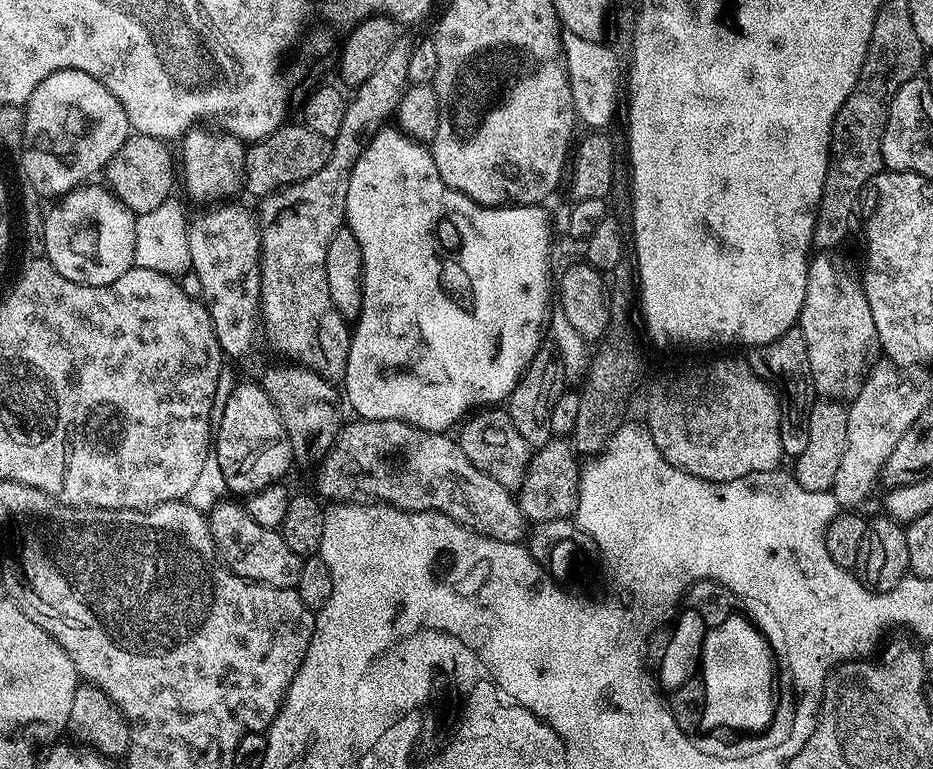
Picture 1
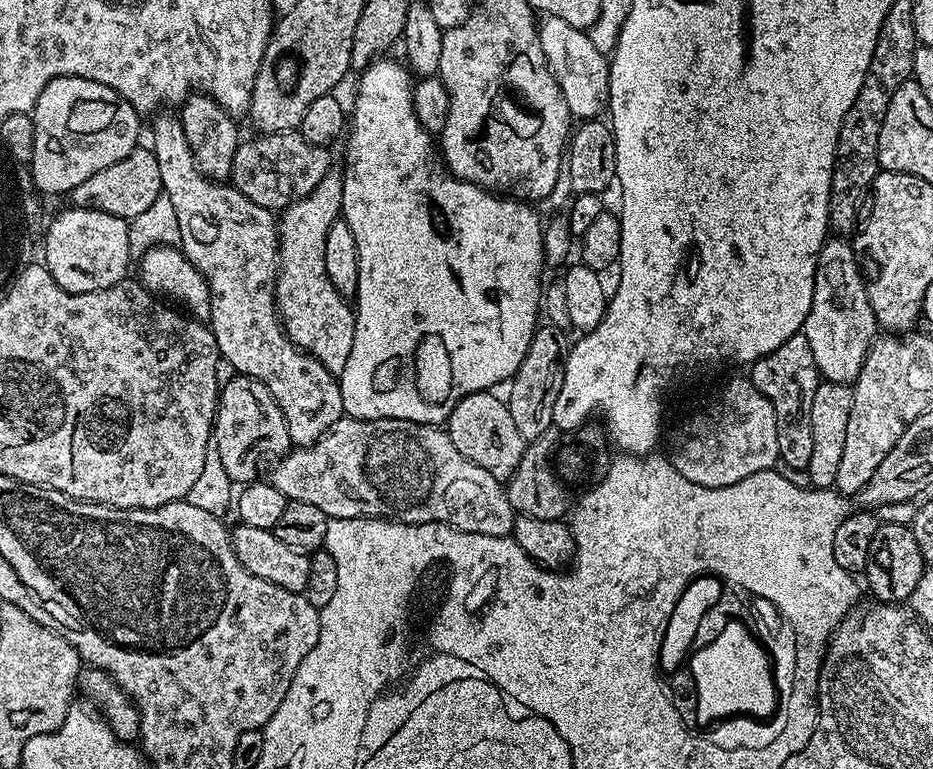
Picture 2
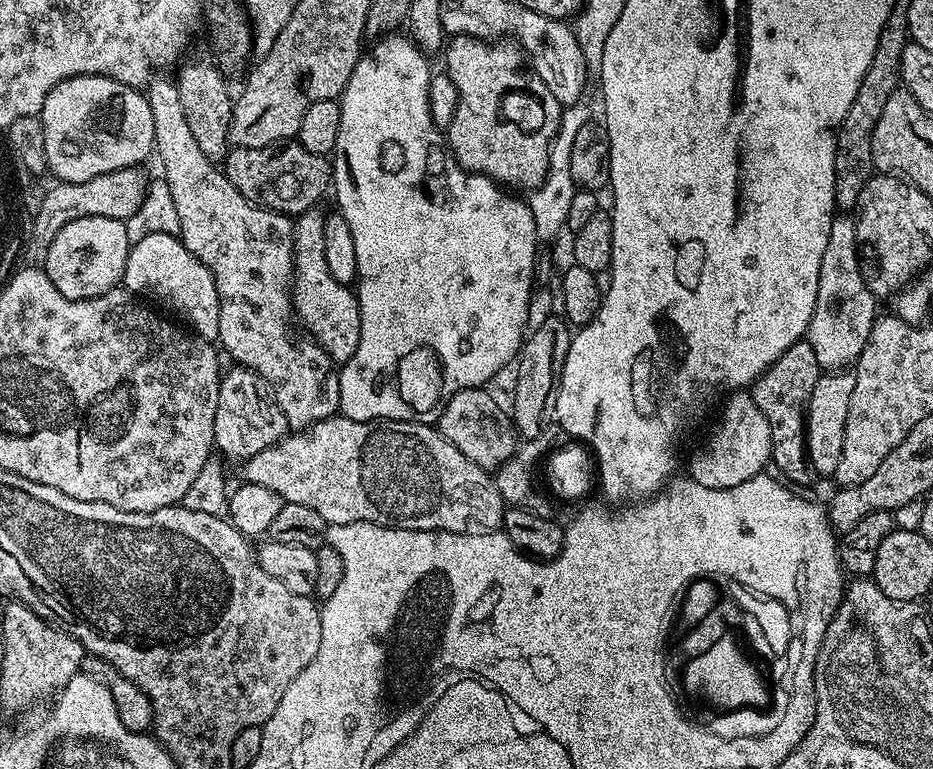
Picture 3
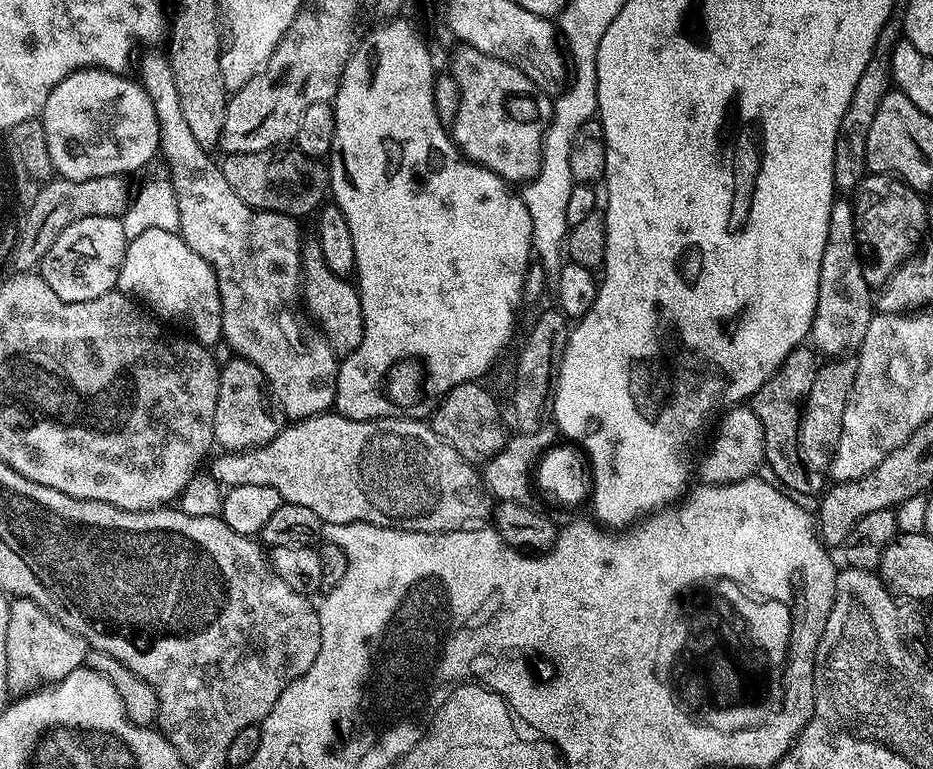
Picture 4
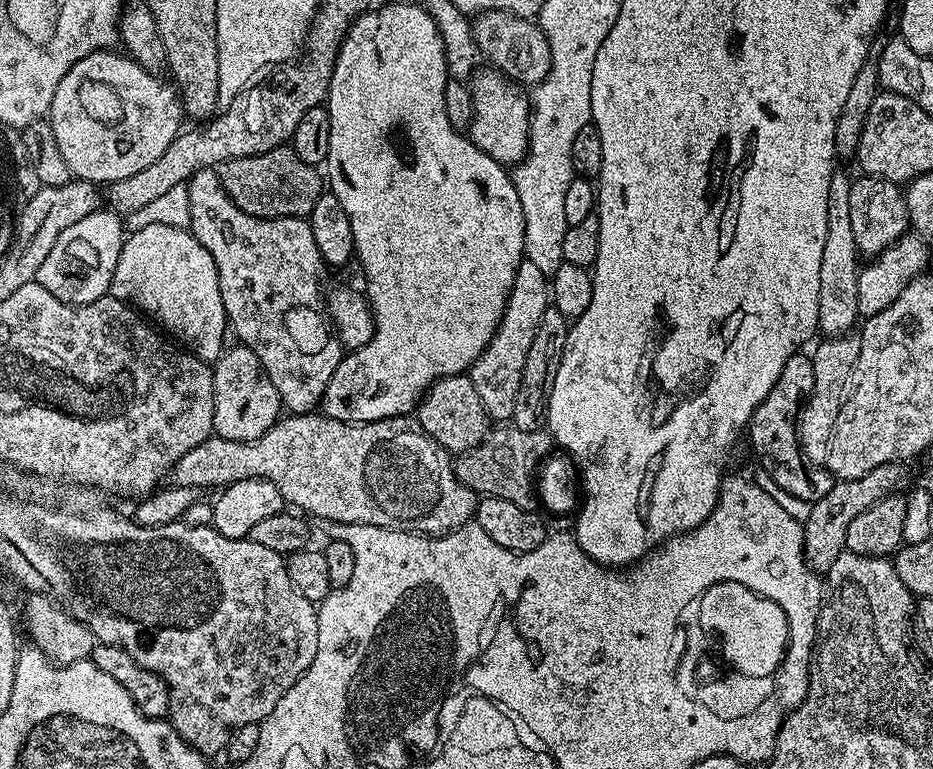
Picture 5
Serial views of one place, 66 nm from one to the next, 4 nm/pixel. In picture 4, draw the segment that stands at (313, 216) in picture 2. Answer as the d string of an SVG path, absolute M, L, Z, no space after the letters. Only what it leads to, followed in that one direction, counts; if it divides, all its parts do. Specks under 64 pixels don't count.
M308 242L302 248L302 300L310 313L311 319L315 321L328 343L336 349L337 353L347 354L358 350L358 342L362 342L364 333L364 319L362 318L362 302L360 293L355 283L347 284L349 281L343 276L334 274L330 266L322 258L322 250L314 242Z

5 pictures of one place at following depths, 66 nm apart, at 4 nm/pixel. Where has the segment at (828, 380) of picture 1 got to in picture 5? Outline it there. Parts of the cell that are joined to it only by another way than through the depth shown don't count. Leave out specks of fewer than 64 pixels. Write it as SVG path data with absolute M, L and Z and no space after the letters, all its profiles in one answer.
M840 170L833 171L826 202L826 242L822 246L822 270L818 274L818 328L825 337L851 333L861 319L857 282L861 267L856 264L858 253L850 222L851 185L850 176Z

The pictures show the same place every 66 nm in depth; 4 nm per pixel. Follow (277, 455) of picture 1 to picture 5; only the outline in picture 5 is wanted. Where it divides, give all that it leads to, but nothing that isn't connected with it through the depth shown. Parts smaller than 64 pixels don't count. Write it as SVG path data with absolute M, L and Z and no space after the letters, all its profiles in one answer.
M243 346L225 347L220 359L212 368L214 382L214 422L212 430L215 435L234 442L250 442L262 438L266 430L275 426L282 416L282 405L270 374L262 370L258 354Z

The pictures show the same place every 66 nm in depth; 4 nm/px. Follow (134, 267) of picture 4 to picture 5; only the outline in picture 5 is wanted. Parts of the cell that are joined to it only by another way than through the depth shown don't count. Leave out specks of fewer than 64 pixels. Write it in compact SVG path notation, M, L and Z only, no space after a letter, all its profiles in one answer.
M155 224L135 229L125 239L122 254L118 254L118 266L114 266L110 292L117 300L122 300L151 317L173 341L179 342L199 360L215 362L220 359L220 354L226 347L224 332L226 336L230 325L222 306L218 270L214 266L214 258L210 258L210 250L206 250L206 246L202 246L202 242L198 242L198 238L188 228Z

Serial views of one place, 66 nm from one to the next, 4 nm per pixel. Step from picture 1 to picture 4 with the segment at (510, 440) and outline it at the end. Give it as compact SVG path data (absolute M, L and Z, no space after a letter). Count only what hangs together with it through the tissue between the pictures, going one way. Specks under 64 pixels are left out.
M473 382L454 386L436 405L436 411L430 417L430 427L438 438L445 440L462 458L469 462L486 462L495 452L504 447L506 433L504 420L500 417L500 408L491 394L483 388L483 383Z

